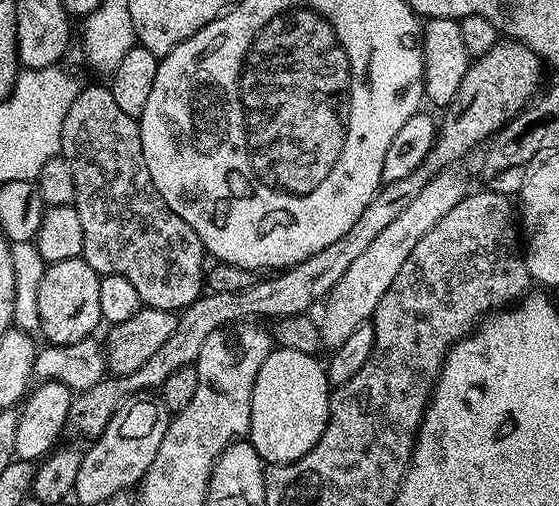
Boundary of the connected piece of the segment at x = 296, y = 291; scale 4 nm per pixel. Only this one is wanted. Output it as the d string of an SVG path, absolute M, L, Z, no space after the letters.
M506 39L504 42L497 43L491 50L487 50L487 54L476 57L470 63L467 74L463 74L463 82L459 82L459 90L455 90L455 98L451 98L449 107L444 109L442 116L445 117L440 117L439 137L427 154L427 158L423 158L420 166L411 174L407 174L407 178L399 178L399 182L391 182L378 188L369 205L363 210L363 214L359 214L355 226L351 226L351 230L347 230L347 234L343 234L343 238L331 242L331 246L319 250L319 254L311 254L311 258L299 262L294 268L287 268L278 271L276 274L271 274L265 280L251 286L251 290L231 290L231 294L206 291L195 302L191 302L187 307L180 309L174 333L167 338L167 342L151 354L147 362L138 371L133 371L125 376L106 376L87 391L74 395L69 417L65 423L68 435L89 436L88 438L101 436L103 430L111 422L113 415L128 399L144 392L151 392L151 389L153 391L160 389L163 382L171 374L175 374L175 370L183 370L196 365L199 354L203 350L203 342L207 342L207 338L211 338L211 334L229 326L225 324L233 324L236 320L245 322L250 318L257 318L253 316L273 316L274 321L279 321L288 316L308 313L309 307L316 300L317 303L324 301L335 286L335 282L339 282L339 278L343 278L343 273L351 267L351 262L355 262L355 258L359 258L359 254L363 254L363 250L367 250L367 246L371 246L371 242L375 242L375 238L379 238L379 234L390 222L395 222L395 218L399 218L399 214L403 214L403 210L407 210L411 198L415 198L415 194L419 194L419 190L423 190L423 186L430 184L443 169L456 165L458 163L456 160L463 159L476 144L481 143L487 136L492 137L500 132L518 112L526 107L529 101L534 99L534 97L532 98L533 91L536 90L537 83L541 80L541 68L543 69L541 57L531 51L527 45L519 44L516 40Z

